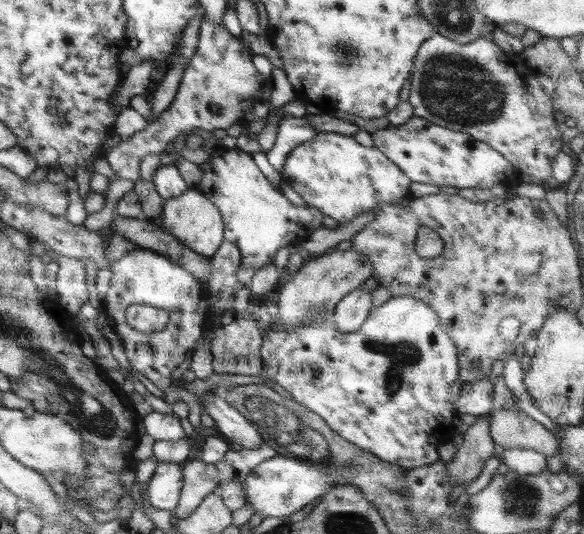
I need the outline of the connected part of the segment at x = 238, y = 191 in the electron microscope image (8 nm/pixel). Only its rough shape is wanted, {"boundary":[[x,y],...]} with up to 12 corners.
{"boundary":[[221,131],[204,141],[198,189],[217,206],[224,241],[249,283],[278,249],[322,227],[295,205],[251,154]]}

